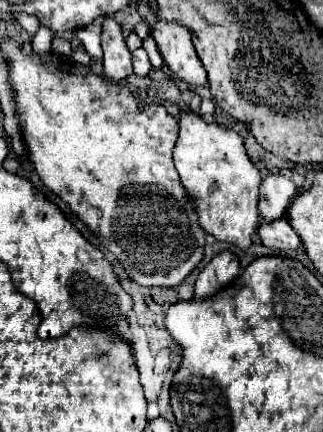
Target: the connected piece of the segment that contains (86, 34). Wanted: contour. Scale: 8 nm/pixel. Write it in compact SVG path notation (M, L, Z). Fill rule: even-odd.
M103 17L95 19L91 25L87 25L87 27L83 27L83 29L79 29L79 31L77 31L79 41L83 43L85 51L87 51L95 61L99 61L99 57L101 57L101 45L99 45L99 37L101 37L101 23L103 23Z

